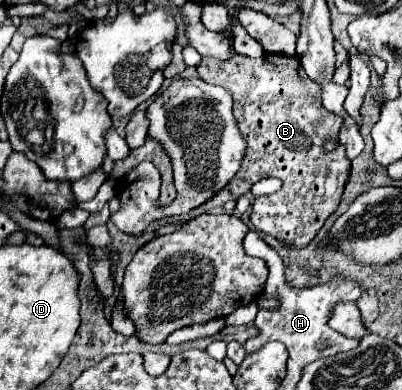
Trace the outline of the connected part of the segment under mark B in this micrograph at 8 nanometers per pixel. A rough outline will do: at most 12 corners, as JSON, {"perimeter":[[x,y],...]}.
{"perimeter":[[297,55],[203,57],[247,141],[233,197],[265,177],[250,220],[303,249],[337,209],[343,117]]}

